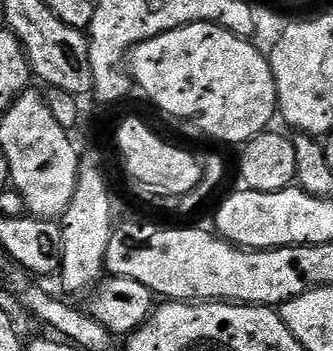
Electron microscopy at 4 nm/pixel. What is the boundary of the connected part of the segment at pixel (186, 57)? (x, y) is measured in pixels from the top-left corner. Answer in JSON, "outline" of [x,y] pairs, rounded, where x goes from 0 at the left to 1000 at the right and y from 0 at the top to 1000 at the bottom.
{"outline":[[[586,63],[538,74],[495,97],[462,103],[396,140],[390,157],[390,219],[462,299],[529,336],[568,336],[613,382],[661,405],[742,410],[796,379],[835,325],[829,231],[817,179],[769,142],[742,108],[703,103],[679,80],[628,63]]]}

